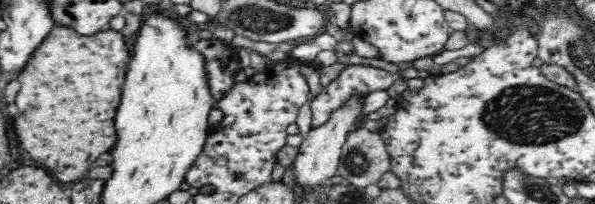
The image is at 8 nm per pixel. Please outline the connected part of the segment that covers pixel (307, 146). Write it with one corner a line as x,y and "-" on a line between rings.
352,95
348,97
340,107
334,109
324,125
312,128
309,134
302,140
299,146
299,154
293,161
293,177
296,184
302,187
322,186
328,184
330,177
337,175
338,163
340,163
341,149
347,139
347,135
354,131
354,122
363,115
363,103
366,95

